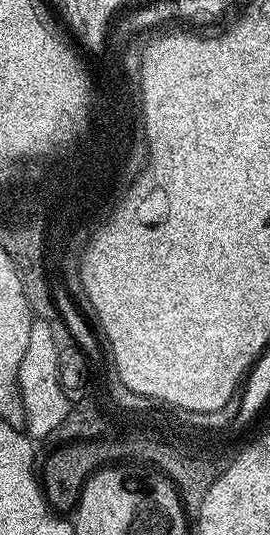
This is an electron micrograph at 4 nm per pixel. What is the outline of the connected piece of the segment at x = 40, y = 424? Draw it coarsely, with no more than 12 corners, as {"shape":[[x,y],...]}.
{"shape":[[36,321],[18,387],[25,433],[49,439],[72,402],[57,375],[59,340]]}

